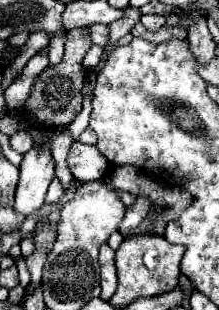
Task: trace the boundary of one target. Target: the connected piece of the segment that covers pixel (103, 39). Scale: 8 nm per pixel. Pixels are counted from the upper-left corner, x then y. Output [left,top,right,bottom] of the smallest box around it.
[89,23,109,47]

